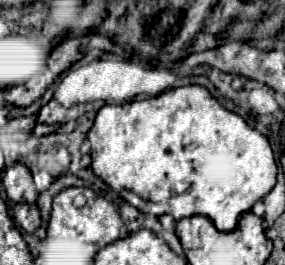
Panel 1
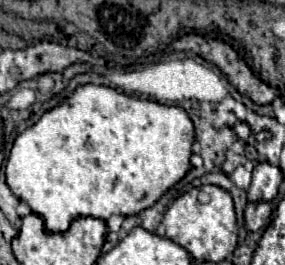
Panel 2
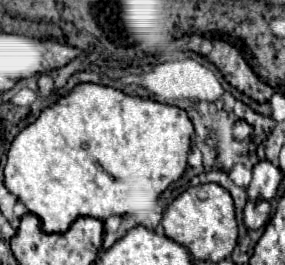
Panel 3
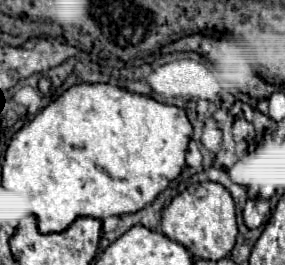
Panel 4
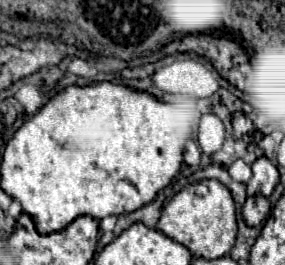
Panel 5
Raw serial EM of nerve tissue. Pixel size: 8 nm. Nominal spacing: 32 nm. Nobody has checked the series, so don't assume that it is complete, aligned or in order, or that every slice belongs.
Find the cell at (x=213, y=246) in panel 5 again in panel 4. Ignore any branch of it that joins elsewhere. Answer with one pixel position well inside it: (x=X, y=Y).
(x=207, y=226)

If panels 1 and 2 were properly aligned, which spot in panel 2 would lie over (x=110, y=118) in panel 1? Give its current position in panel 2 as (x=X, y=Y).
(x=174, y=118)

